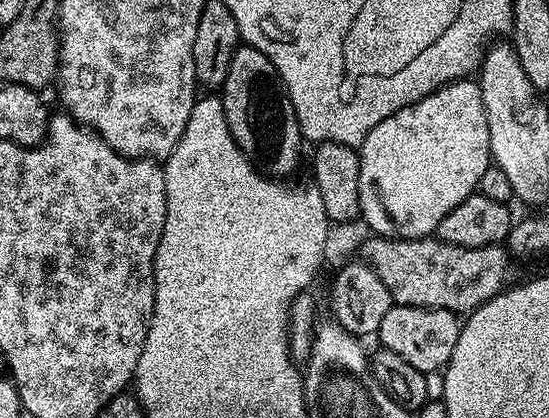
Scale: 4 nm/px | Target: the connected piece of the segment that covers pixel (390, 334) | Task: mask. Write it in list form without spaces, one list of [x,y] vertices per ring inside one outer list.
[[[392,304],[391,309],[385,311],[385,319],[381,319],[377,340],[382,348],[401,355],[401,359],[405,359],[409,367],[417,367],[417,371],[434,375],[449,363],[453,347],[457,347],[460,328],[460,318],[448,309],[426,309]]]

